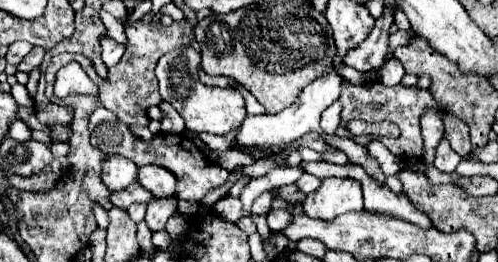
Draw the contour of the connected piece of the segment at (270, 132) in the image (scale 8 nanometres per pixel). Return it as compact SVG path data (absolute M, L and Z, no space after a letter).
M327 71L323 77L315 79L313 83L309 83L301 95L295 99L295 103L291 107L287 107L285 111L277 113L277 115L259 115L259 117L247 117L241 125L241 131L237 135L239 143L245 147L263 147L263 149L271 149L275 145L283 145L283 143L291 143L299 137L303 137L309 131L319 131L319 117L321 113L339 99L341 93L341 77L337 75L337 71Z

